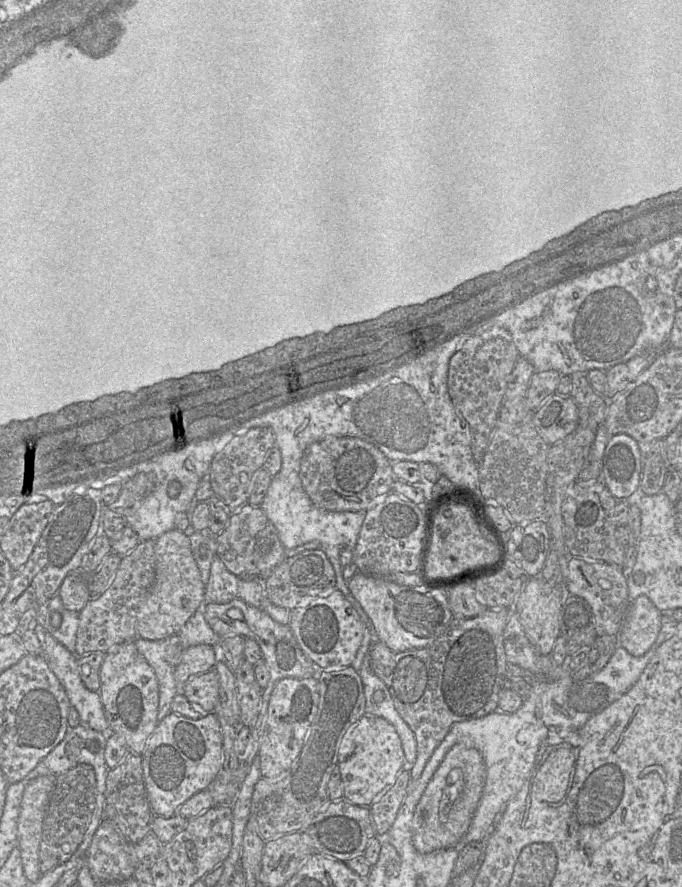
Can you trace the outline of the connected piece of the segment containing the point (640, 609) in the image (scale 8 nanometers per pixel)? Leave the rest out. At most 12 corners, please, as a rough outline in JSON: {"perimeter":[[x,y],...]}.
{"perimeter":[[641,595],[630,603],[619,644],[643,656],[663,613]]}

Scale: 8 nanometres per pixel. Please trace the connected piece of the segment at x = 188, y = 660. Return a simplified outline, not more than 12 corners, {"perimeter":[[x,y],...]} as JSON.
{"perimeter":[[208,644],[185,648],[174,668],[178,693],[194,675],[214,669],[216,649]]}

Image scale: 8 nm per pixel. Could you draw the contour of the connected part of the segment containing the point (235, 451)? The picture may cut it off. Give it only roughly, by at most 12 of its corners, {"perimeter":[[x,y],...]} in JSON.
{"perimeter":[[269,428],[235,436],[212,460],[214,492],[230,514],[260,507]]}

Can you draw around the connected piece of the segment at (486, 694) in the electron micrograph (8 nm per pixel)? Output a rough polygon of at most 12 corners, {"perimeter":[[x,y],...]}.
{"perimeter":[[512,608],[453,618],[371,668],[413,731],[417,780],[452,726],[498,710]]}

